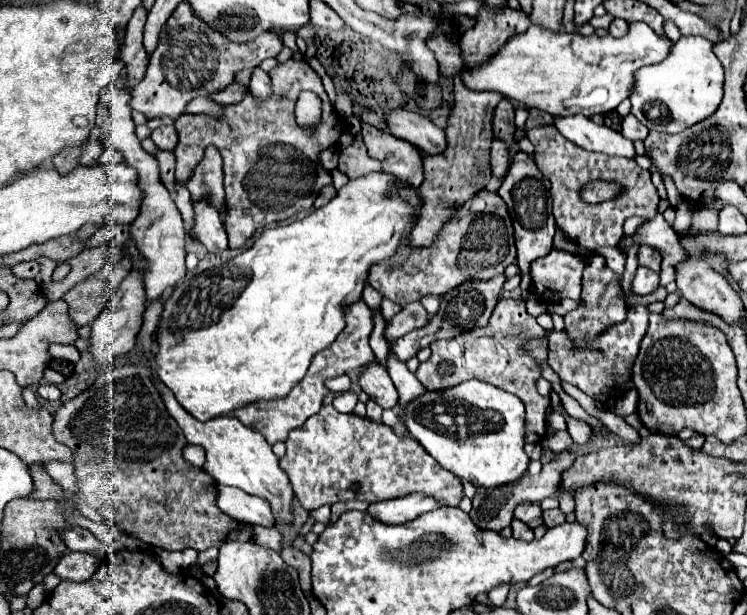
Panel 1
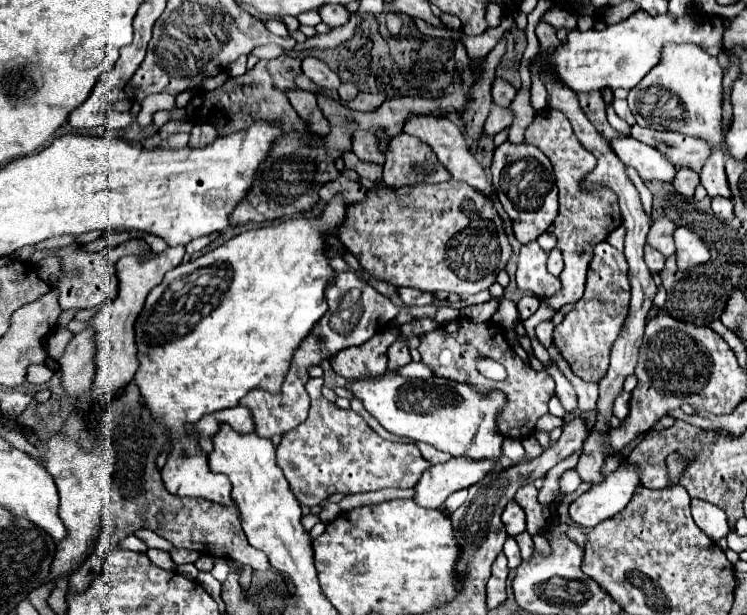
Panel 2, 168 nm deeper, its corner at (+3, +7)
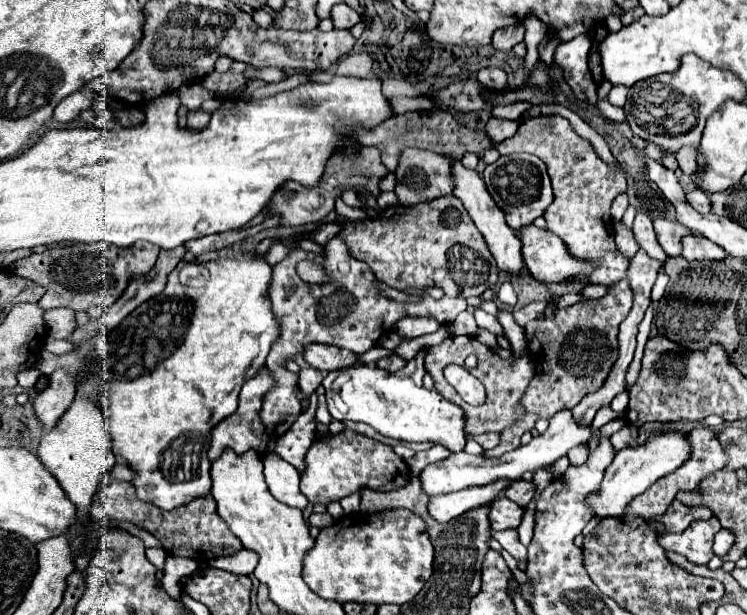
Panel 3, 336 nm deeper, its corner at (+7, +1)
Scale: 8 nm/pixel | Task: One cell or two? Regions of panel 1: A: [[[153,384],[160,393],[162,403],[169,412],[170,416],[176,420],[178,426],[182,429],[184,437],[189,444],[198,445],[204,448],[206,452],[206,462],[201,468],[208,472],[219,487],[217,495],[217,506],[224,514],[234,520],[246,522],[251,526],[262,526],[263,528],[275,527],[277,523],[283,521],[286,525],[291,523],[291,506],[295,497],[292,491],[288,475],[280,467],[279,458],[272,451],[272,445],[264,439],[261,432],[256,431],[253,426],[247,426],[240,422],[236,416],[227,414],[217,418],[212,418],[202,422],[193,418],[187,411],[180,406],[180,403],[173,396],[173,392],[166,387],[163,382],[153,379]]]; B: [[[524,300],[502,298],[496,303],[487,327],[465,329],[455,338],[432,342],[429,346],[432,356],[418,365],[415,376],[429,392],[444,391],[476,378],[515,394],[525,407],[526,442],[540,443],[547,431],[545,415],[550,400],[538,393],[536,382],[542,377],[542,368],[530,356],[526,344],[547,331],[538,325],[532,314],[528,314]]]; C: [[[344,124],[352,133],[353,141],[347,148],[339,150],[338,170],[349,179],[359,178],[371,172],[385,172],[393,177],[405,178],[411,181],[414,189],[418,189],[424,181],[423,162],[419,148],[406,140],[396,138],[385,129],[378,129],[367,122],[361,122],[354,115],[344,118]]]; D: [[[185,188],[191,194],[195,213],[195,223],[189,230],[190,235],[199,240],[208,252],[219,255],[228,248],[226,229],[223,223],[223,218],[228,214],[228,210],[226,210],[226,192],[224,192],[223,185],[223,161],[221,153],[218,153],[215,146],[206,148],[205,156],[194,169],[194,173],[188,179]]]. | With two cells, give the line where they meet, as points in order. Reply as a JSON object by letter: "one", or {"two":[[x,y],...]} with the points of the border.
{"A":{"two":[[218,486],[224,484],[239,487],[248,493],[263,497],[269,504],[276,523]]},"B":"one","C":{"two":[[361,122],[360,130],[366,152],[379,163],[382,170]]},"D":{"two":[[193,203],[205,201],[223,217]]}}

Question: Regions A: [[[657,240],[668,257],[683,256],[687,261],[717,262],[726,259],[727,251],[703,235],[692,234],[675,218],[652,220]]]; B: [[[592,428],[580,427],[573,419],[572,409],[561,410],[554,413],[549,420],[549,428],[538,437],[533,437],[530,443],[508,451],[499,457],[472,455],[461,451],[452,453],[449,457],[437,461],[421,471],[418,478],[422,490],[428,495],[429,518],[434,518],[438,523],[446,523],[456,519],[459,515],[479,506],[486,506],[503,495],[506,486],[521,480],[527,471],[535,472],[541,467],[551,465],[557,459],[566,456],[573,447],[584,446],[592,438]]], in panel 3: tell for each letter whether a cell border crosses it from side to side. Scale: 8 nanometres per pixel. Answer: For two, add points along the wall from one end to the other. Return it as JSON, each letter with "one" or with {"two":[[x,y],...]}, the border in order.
{"A":{"two":[[691,234],[687,233],[680,239],[682,255]]},"B":{"two":[[506,485],[498,479],[482,486],[469,486],[429,498]]}}

